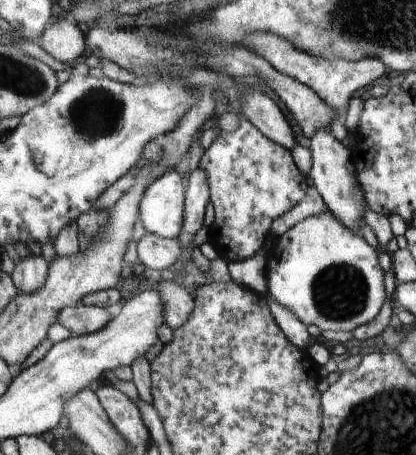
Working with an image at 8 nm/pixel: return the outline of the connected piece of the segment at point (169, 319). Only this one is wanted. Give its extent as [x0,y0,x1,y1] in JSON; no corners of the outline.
[158,278,195,329]

